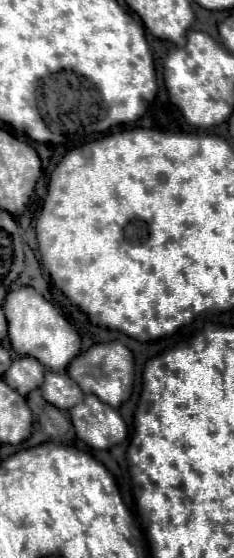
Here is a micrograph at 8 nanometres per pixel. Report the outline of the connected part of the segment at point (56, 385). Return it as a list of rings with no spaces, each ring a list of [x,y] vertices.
[[[45,372],[43,398],[57,408],[73,408],[83,402],[83,390],[65,372]]]

